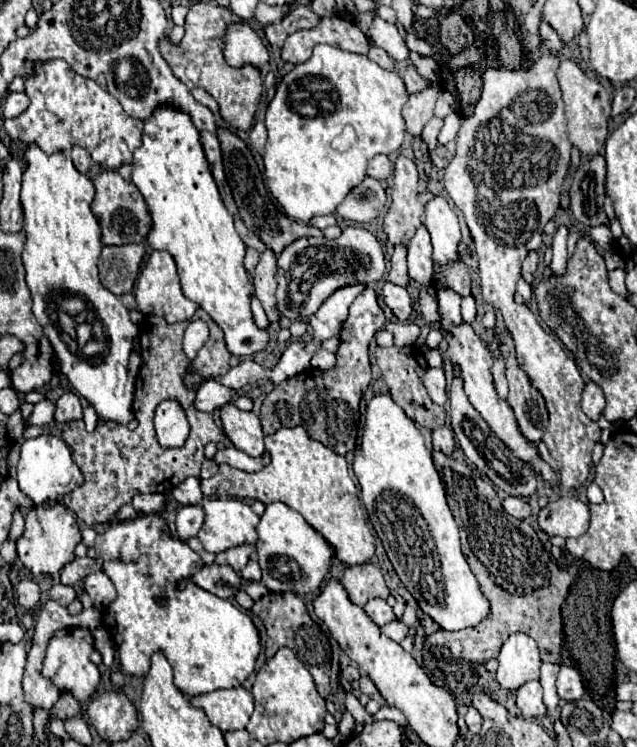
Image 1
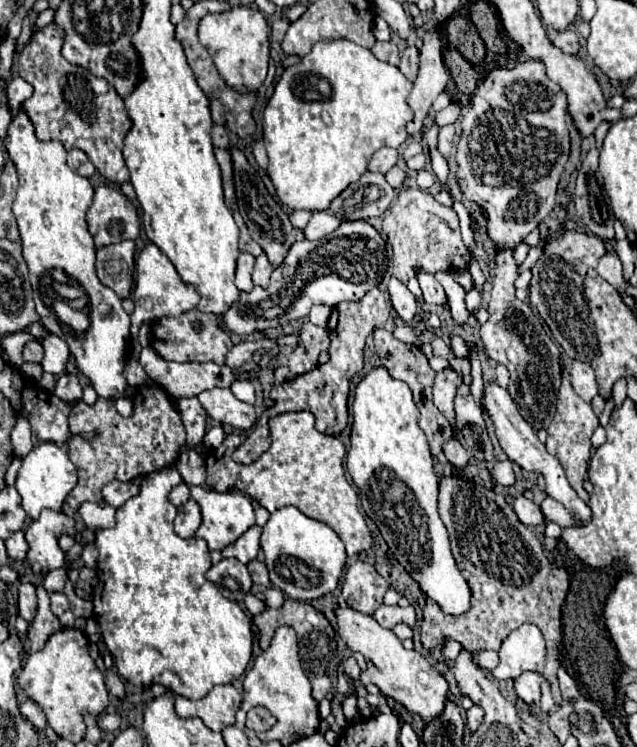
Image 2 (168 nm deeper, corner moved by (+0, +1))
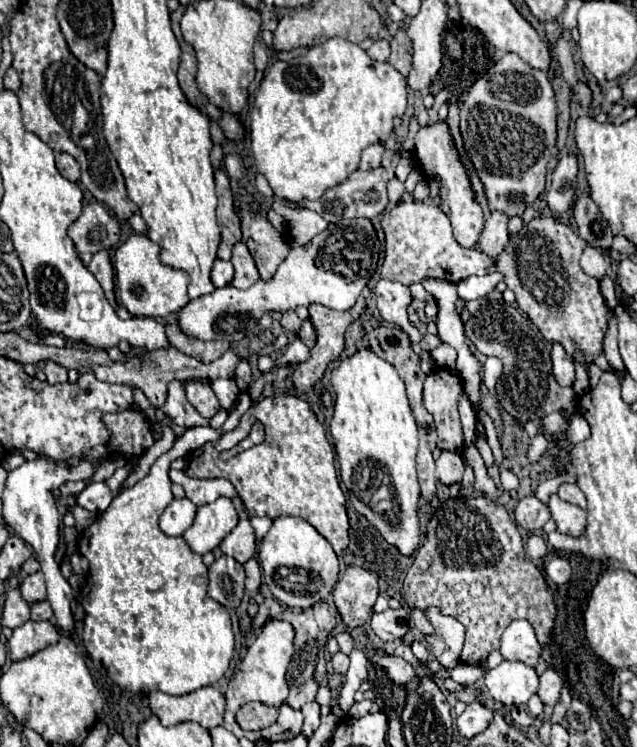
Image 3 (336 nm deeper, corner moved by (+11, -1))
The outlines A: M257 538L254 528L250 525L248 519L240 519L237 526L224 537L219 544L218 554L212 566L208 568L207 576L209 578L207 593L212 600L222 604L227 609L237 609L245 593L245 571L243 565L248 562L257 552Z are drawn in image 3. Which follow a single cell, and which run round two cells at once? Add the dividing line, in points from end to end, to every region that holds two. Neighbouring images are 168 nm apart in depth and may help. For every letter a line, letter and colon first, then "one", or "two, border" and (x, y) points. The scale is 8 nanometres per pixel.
A: two, border (220, 553), (229, 555), (242, 565)

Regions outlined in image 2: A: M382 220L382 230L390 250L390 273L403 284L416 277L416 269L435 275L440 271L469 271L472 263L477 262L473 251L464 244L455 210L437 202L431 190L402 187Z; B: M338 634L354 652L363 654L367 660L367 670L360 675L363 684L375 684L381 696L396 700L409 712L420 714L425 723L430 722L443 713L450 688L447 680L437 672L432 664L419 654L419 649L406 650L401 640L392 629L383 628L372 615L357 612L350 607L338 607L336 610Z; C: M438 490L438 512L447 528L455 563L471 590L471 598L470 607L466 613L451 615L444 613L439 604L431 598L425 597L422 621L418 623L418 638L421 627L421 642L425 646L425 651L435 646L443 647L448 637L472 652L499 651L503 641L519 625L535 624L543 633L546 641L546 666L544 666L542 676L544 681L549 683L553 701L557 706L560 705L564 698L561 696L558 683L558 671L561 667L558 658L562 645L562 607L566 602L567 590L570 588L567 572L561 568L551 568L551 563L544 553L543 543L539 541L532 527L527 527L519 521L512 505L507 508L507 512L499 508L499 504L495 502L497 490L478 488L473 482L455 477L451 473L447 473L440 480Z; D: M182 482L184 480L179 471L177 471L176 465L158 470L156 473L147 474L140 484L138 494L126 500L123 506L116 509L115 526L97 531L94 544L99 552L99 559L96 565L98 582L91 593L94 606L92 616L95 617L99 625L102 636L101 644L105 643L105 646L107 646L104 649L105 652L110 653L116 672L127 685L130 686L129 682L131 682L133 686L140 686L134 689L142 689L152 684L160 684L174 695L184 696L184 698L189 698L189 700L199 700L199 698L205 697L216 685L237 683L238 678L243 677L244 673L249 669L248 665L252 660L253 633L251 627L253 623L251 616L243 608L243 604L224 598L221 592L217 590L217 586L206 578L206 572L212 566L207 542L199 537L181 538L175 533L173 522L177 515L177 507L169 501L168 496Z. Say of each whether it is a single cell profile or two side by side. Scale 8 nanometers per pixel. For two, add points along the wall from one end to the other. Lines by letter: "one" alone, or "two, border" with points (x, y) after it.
A: one
B: one
C: one
D: one

